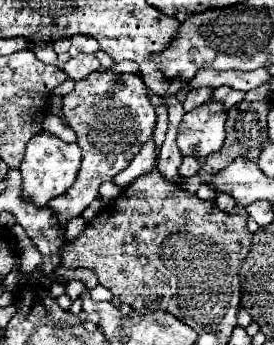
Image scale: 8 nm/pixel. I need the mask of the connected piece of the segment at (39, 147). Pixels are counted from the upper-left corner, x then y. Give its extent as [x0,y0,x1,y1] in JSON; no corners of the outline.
[20,132,80,208]

